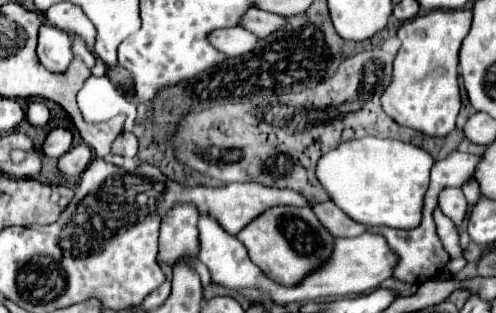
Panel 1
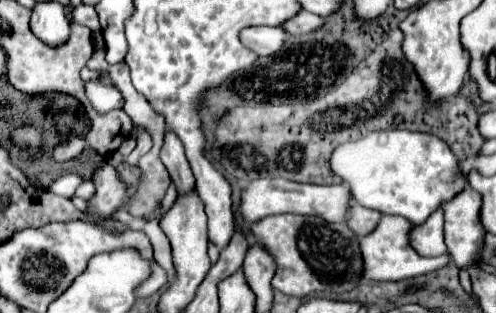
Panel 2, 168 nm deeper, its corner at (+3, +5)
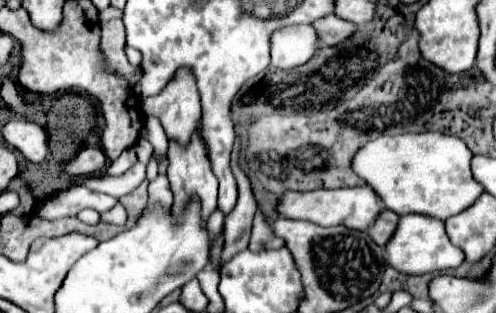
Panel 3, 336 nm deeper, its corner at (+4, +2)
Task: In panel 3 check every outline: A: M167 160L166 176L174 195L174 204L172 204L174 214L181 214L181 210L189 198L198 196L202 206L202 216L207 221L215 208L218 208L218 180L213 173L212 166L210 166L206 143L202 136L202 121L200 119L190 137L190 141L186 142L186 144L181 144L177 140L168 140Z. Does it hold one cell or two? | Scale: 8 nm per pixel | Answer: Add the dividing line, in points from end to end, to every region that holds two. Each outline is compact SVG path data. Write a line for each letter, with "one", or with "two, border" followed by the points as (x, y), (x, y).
A: one

